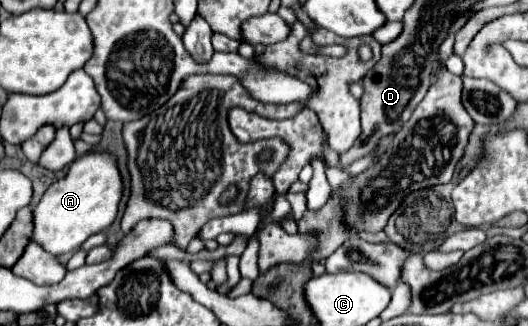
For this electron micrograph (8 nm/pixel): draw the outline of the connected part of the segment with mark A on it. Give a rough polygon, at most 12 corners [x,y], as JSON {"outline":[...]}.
{"outline":[[81,155],[33,209],[31,241],[77,251],[115,221],[123,177]]}

